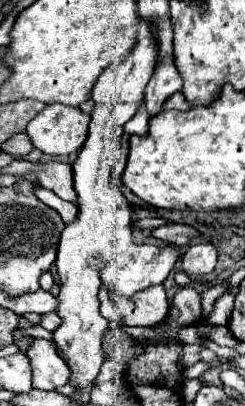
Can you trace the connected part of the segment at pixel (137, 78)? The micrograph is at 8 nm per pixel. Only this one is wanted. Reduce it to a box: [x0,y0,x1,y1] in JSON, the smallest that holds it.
[54,23,156,387]

